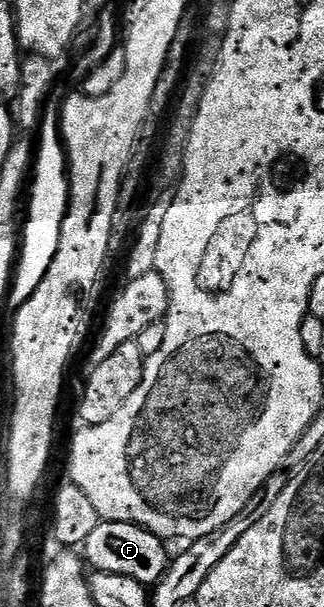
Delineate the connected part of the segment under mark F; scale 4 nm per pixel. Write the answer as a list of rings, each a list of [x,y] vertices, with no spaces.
[[[100,520],[97,527],[89,534],[89,539],[81,546],[82,556],[86,564],[97,573],[112,573],[113,575],[129,575],[129,579],[137,579],[142,585],[154,587],[167,573],[169,552],[165,546],[164,538],[153,535],[145,527],[134,525],[128,521]]]

